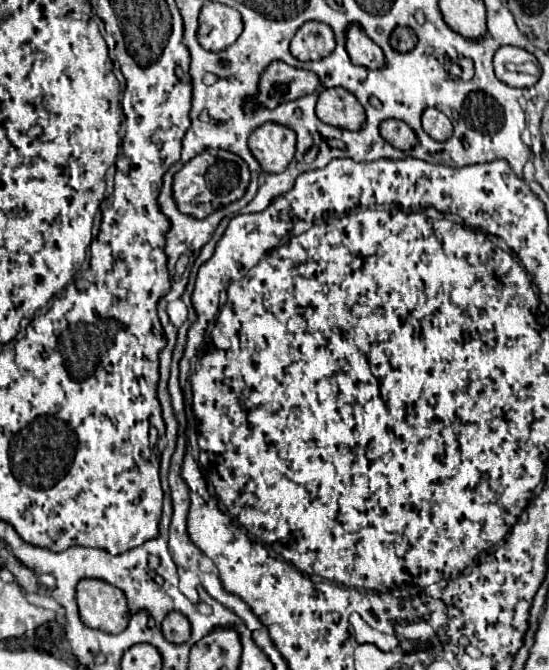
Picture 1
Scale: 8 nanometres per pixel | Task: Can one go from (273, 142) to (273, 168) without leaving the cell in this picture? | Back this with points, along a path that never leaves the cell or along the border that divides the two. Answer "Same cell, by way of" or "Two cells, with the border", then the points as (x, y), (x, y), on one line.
Same cell, by way of (276, 167)

